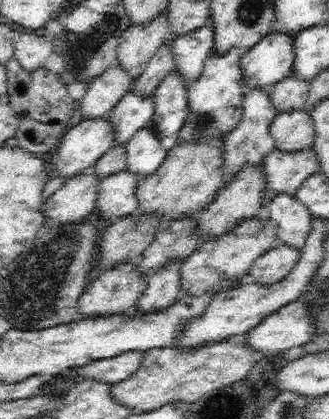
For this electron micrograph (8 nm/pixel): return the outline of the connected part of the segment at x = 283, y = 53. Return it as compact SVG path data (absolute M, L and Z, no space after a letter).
M271 29L252 48L244 50L240 66L247 89L269 89L293 72L294 36Z

